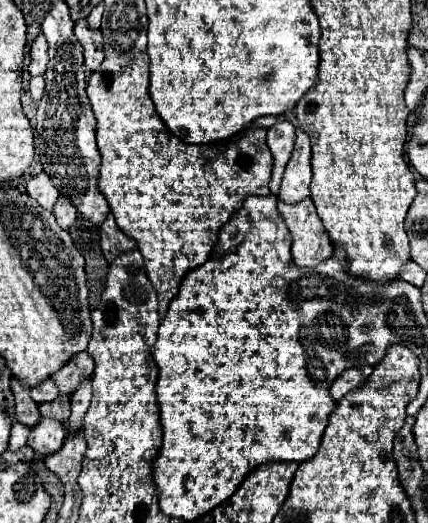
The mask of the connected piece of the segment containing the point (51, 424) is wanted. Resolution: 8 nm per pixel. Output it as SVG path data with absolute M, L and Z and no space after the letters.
M40 419L36 427L30 429L28 445L42 457L54 455L62 449L66 439L66 429L60 421L56 419Z

